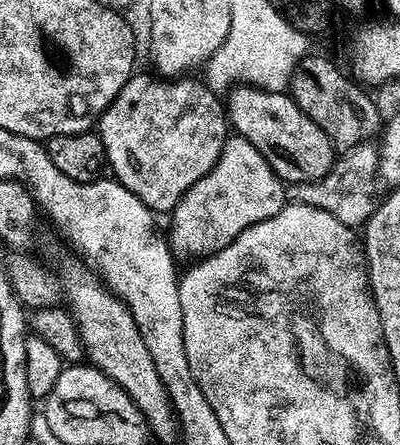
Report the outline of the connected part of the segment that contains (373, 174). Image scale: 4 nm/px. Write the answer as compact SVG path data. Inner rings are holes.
M373 143L356 145L353 149L344 150L334 160L331 171L323 175L323 179L286 184L286 202L307 207L319 207L319 211L327 211L327 215L335 215L335 219L339 219L339 223L344 225L364 226L379 204L378 198L373 198L377 193L377 185L379 186L378 152L378 146Z

